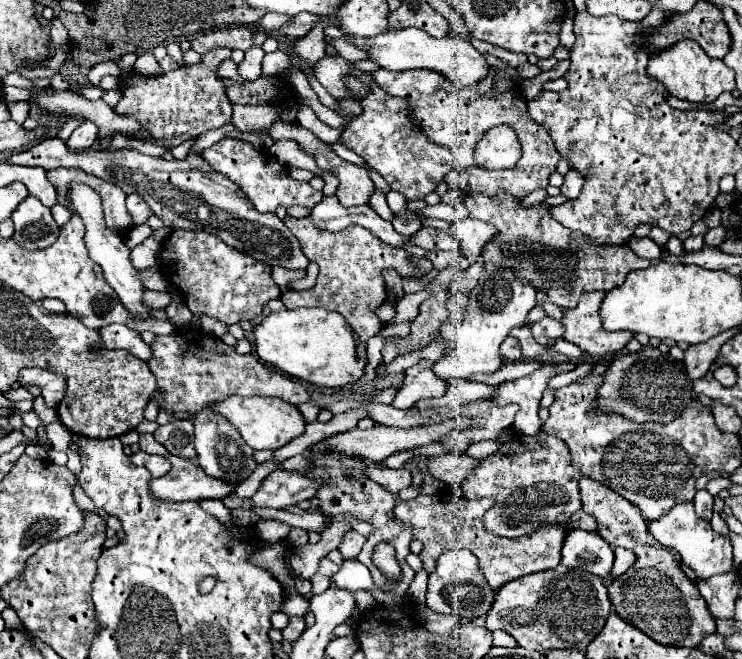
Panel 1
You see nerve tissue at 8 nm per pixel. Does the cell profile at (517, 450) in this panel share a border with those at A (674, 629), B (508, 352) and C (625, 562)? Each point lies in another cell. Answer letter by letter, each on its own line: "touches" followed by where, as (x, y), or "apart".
A: touches (579, 492)
B: apart
C: apart

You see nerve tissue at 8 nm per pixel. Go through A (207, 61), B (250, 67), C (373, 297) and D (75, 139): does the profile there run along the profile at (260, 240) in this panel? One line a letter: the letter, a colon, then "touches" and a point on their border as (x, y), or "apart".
A: touches (212, 129)
B: apart
C: touches (297, 240)
D: touches (74, 150)

